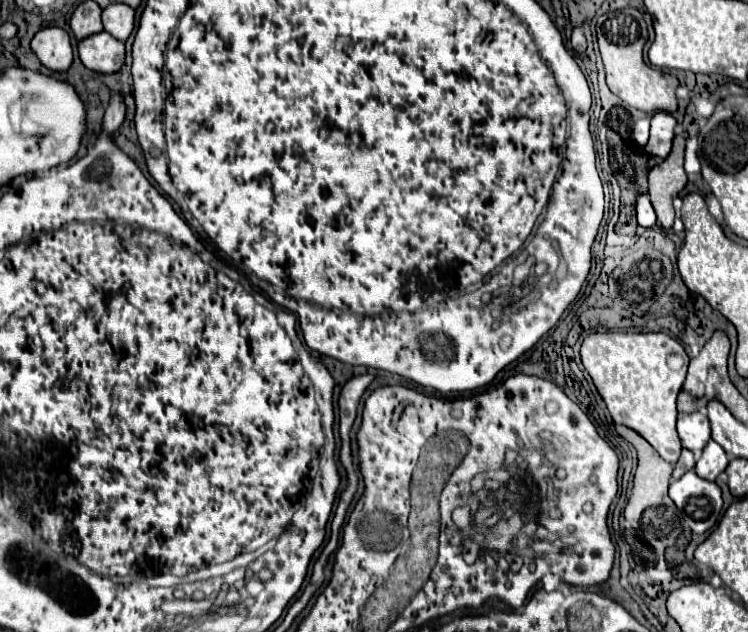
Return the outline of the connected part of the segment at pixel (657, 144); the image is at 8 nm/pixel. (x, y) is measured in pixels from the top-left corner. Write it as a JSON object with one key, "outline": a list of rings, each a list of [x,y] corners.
{"outline":[[[657,112],[651,118],[651,138],[645,146],[645,150],[653,156],[665,158],[671,152],[671,140],[673,140],[673,128],[675,118],[667,112]]]}

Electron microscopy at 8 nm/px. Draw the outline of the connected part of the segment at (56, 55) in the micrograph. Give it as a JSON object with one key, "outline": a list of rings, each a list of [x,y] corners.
{"outline":[[[45,28],[31,40],[31,50],[39,62],[53,72],[67,72],[73,60],[69,34],[61,28]]]}

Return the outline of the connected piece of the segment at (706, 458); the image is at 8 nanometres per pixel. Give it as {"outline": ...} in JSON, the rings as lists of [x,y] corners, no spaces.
{"outline":[[[709,440],[703,448],[701,458],[695,464],[695,472],[705,480],[715,480],[727,468],[727,464],[729,458],[725,456],[725,450],[719,444],[713,444],[713,440]]]}

